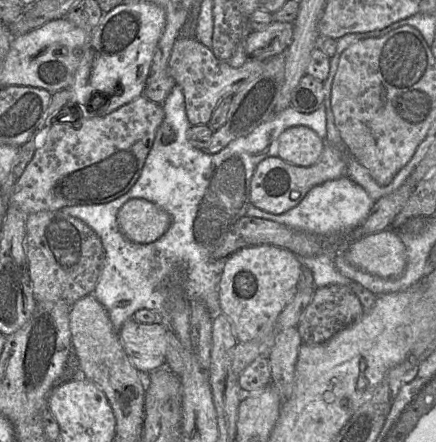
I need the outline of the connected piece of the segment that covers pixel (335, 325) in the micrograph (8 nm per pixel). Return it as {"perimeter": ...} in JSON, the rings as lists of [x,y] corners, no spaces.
{"perimeter":[[[328,285],[315,289],[312,301],[304,311],[297,327],[304,344],[320,344],[359,321],[363,314],[363,307],[358,297],[349,287]]]}

